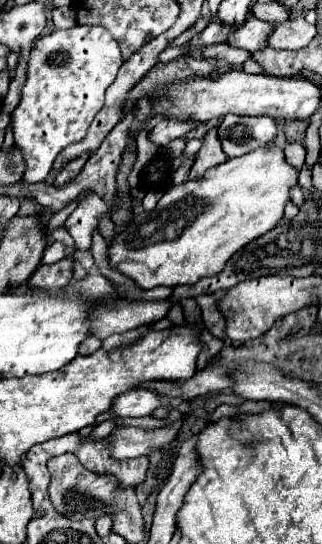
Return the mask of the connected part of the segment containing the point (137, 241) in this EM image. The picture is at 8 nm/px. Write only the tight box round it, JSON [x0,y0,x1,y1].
[108,145,298,289]

